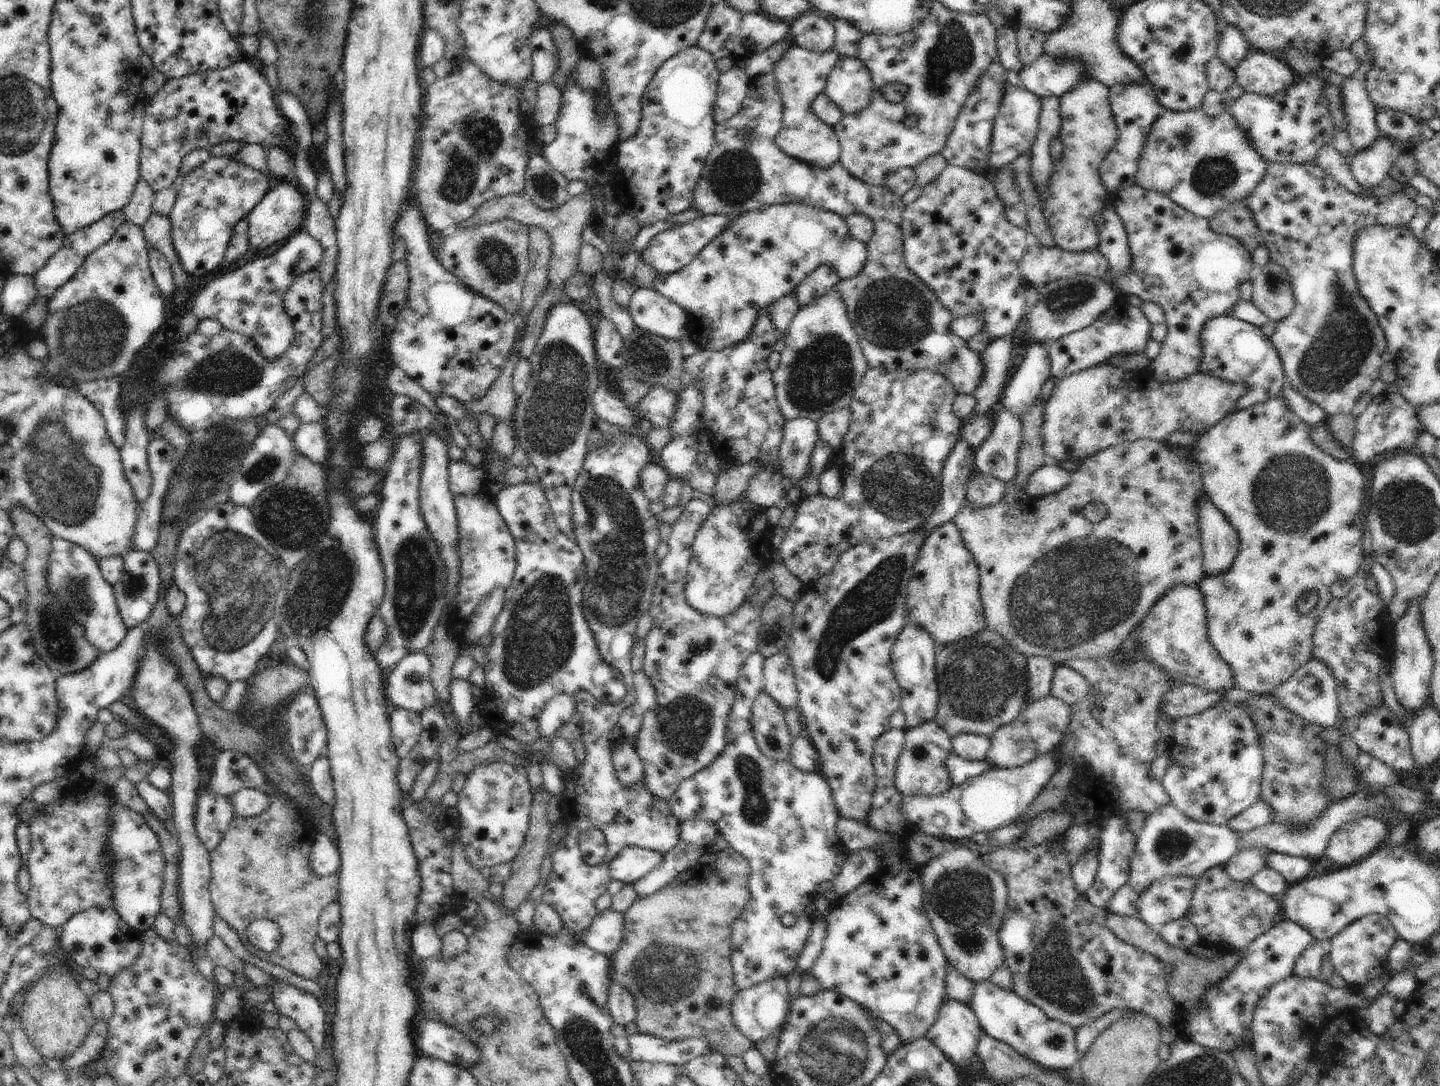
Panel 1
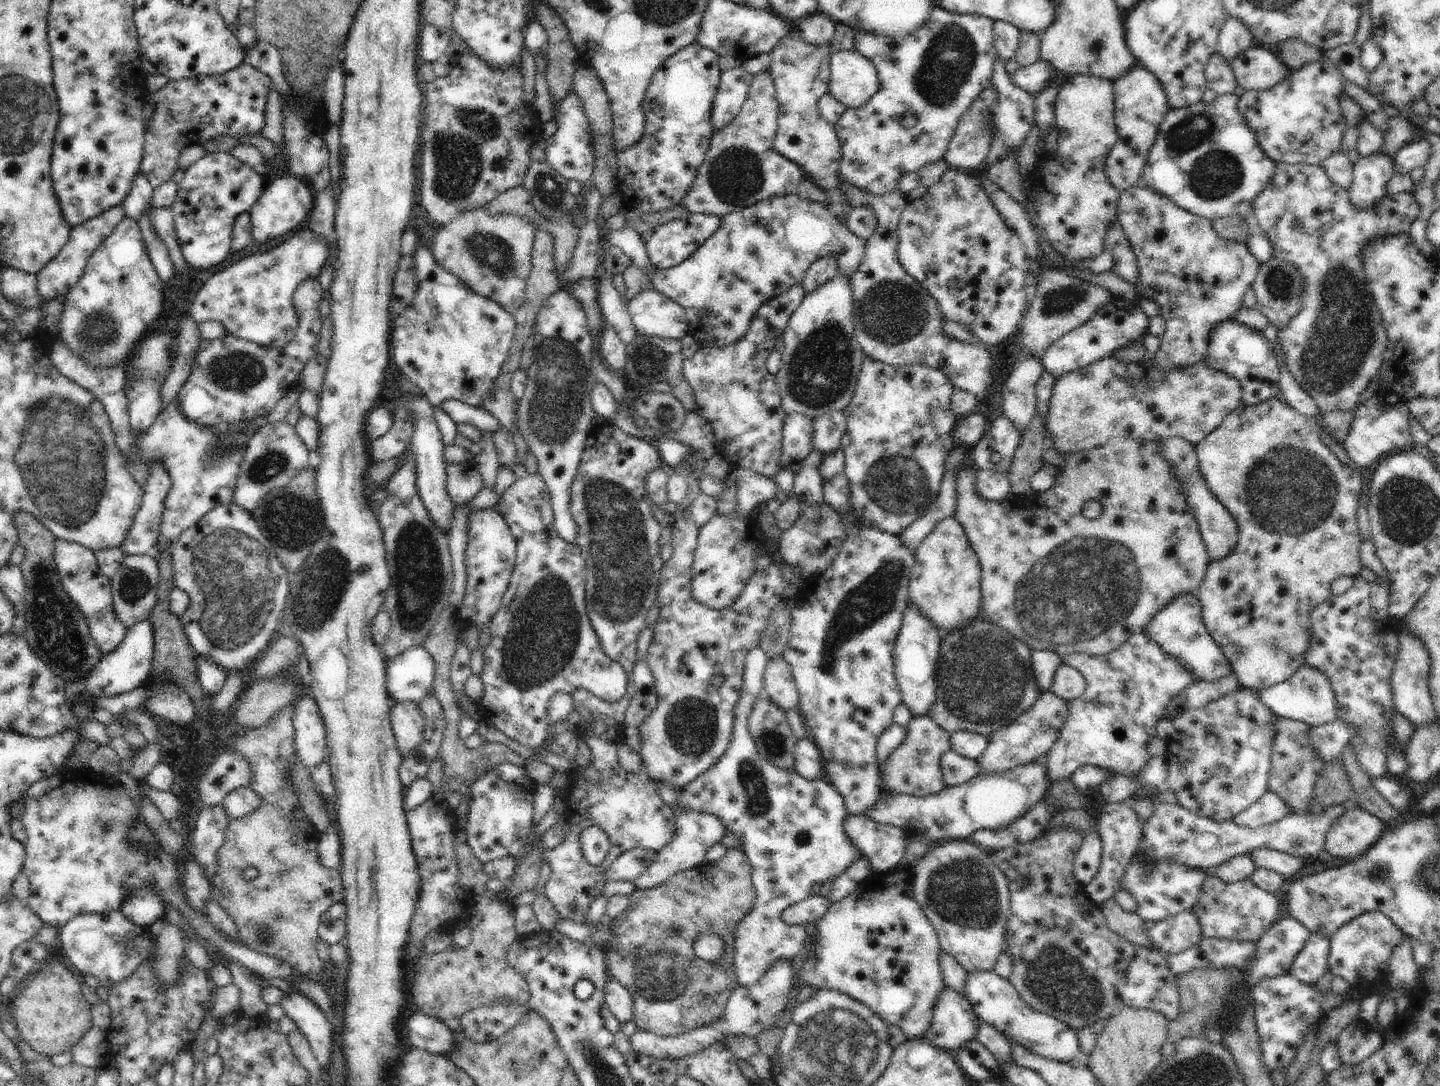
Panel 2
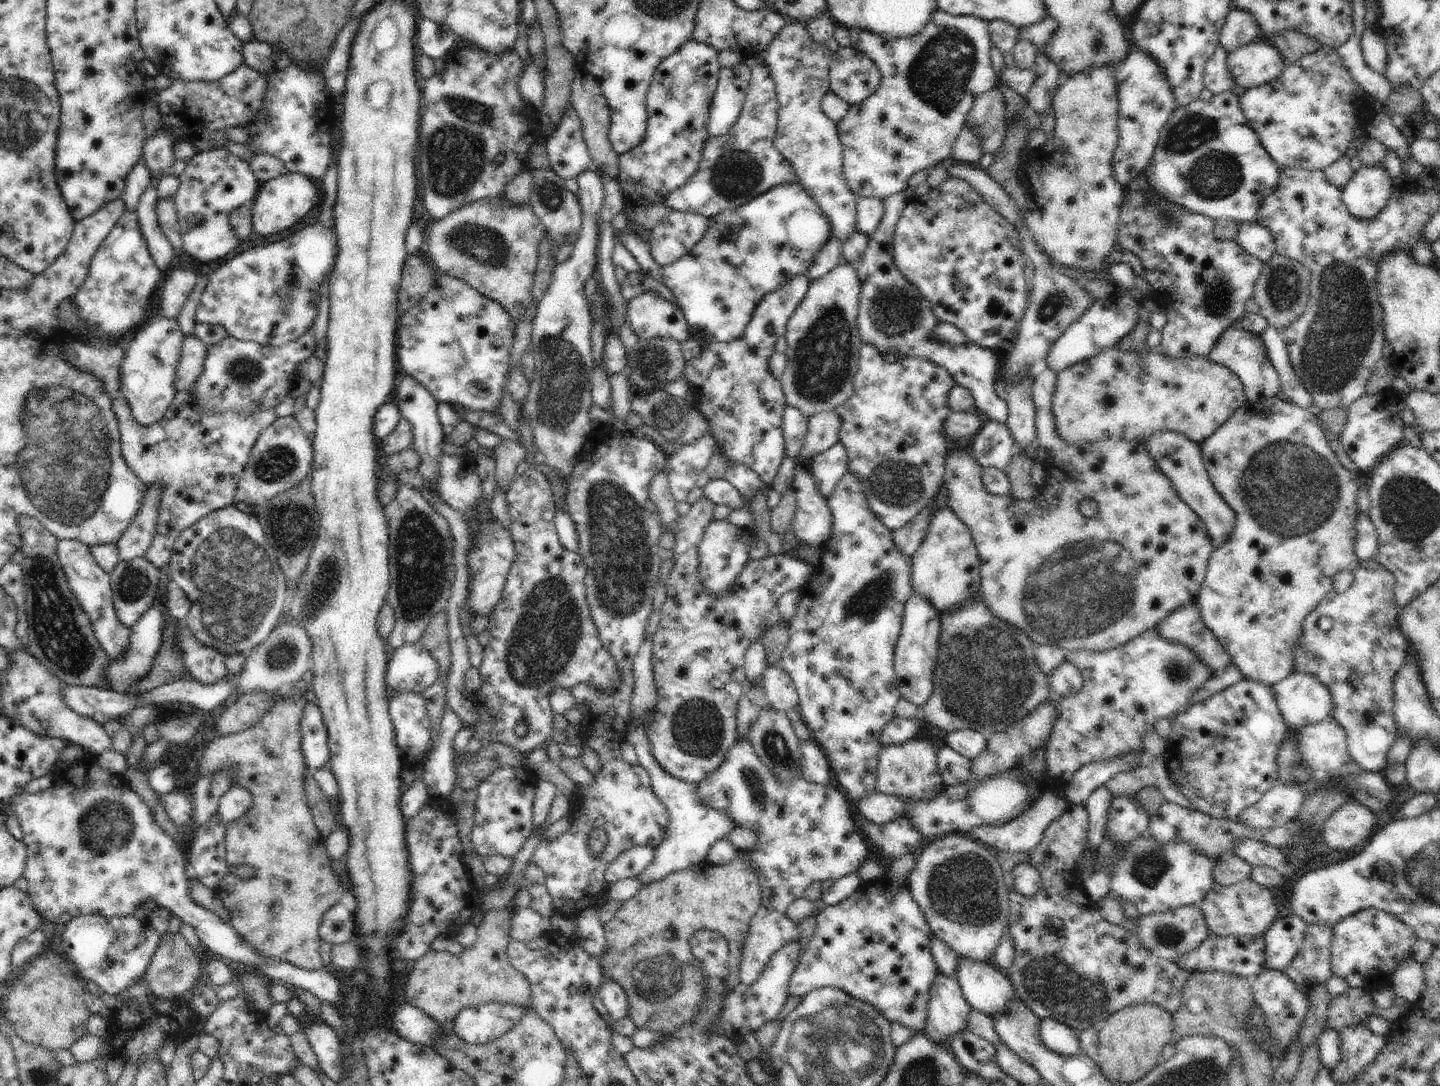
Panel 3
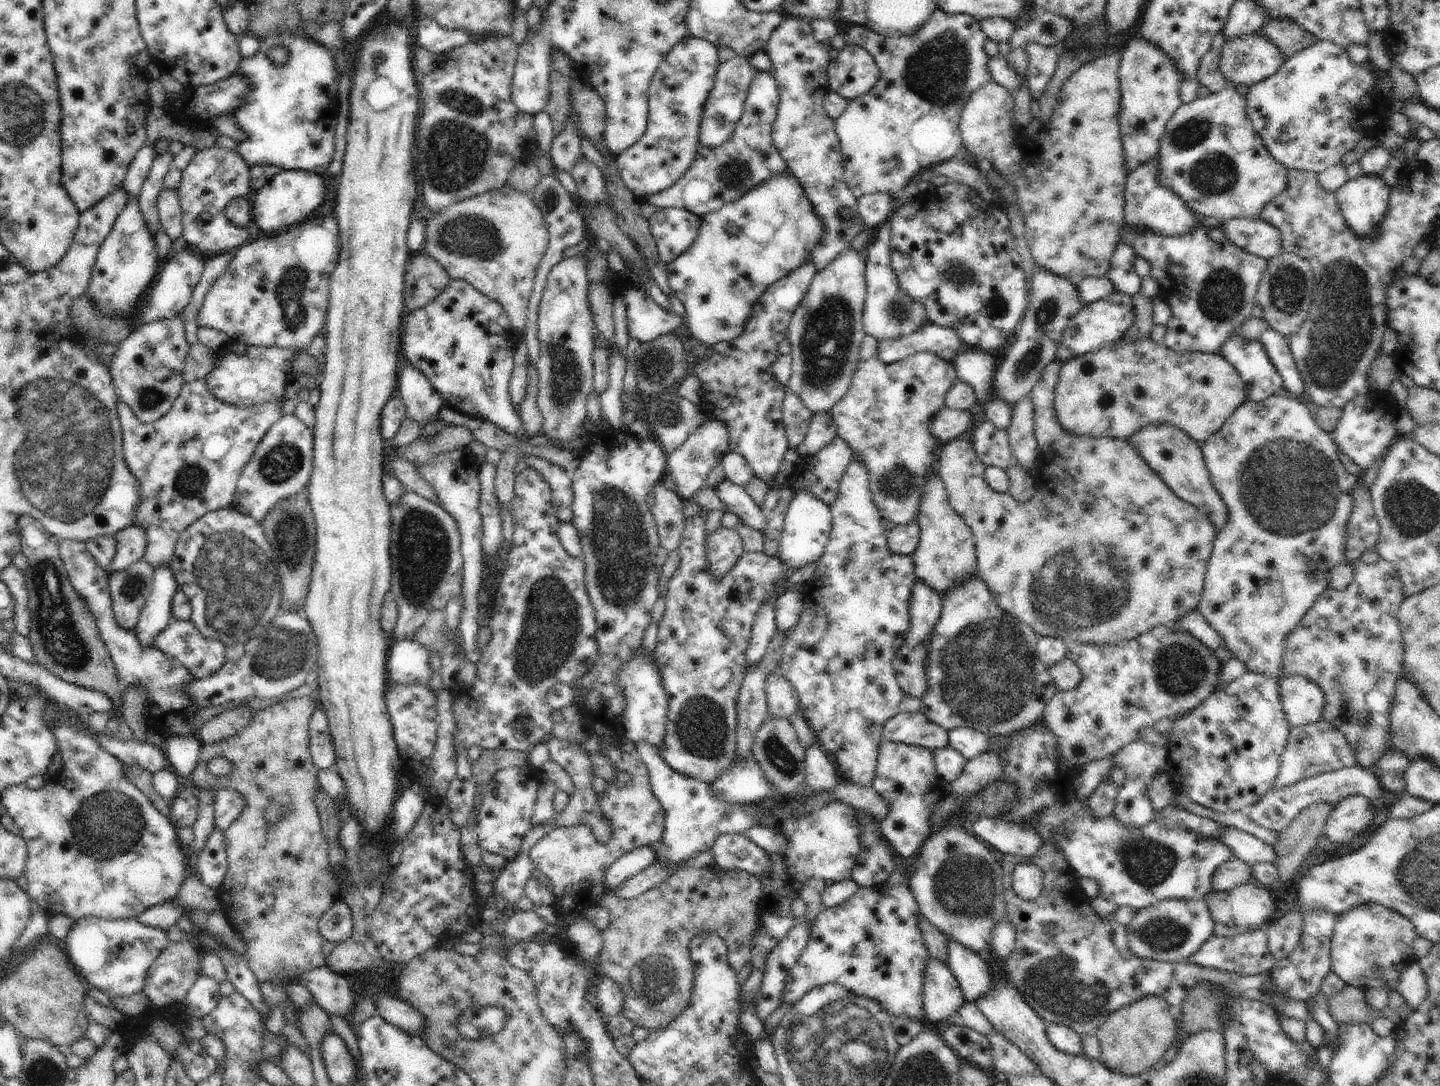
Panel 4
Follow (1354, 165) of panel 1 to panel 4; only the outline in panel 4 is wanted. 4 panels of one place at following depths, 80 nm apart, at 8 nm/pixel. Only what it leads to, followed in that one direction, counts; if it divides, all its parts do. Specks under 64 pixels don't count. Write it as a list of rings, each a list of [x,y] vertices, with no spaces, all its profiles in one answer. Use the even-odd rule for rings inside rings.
[[[1360,173],[1337,191],[1337,201],[1348,226],[1360,236],[1371,235],[1386,214],[1391,188],[1378,175]]]

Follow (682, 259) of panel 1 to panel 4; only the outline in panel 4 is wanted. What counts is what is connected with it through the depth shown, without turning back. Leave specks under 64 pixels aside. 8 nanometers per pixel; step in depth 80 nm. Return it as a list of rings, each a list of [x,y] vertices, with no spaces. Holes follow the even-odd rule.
[[[659,208],[648,221],[664,265],[676,260],[699,237],[701,217],[686,209]]]

